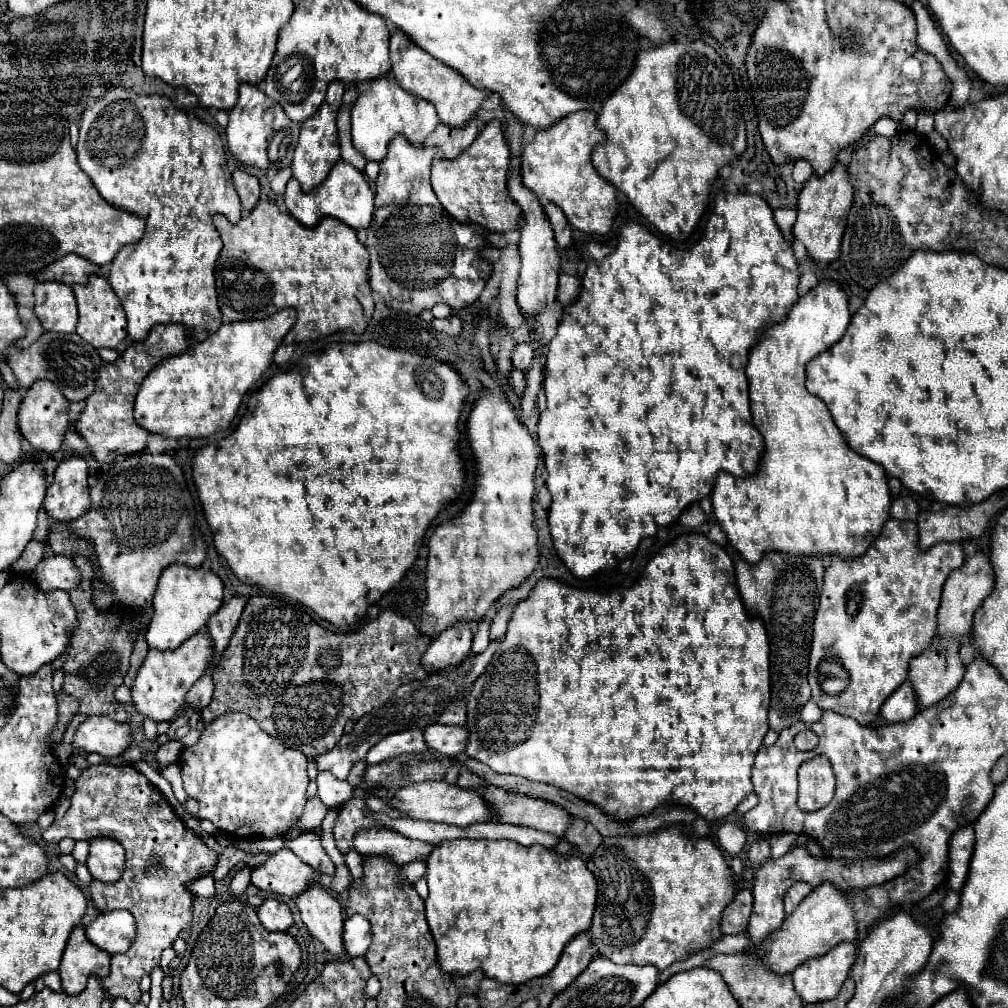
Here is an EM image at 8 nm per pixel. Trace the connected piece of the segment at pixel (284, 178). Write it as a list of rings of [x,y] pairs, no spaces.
[[[284,168],[284,170],[280,170],[280,172],[274,176],[272,184],[270,184],[272,192],[274,192],[276,196],[284,194],[284,188],[286,188],[286,184],[288,184],[288,180],[290,180],[290,178],[292,178],[292,170],[290,170],[290,168]]]

